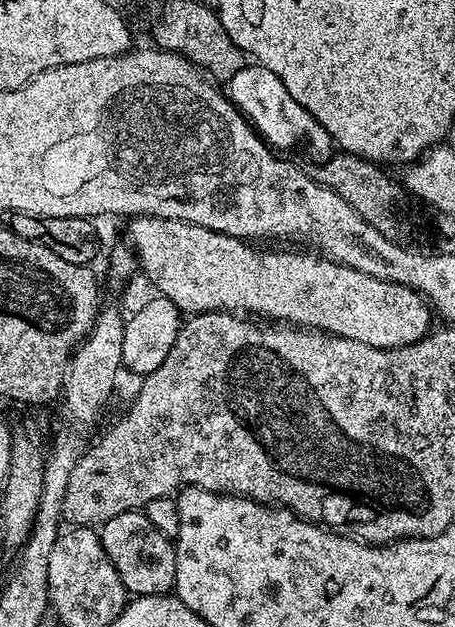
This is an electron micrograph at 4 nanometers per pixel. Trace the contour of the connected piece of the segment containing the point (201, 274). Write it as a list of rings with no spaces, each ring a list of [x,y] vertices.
[[[136,216],[130,221],[131,224],[131,240],[130,247],[135,249],[135,257],[139,259],[139,266],[142,275],[147,275],[149,279],[155,283],[154,290],[158,295],[171,299],[183,314],[198,314],[201,312],[214,312],[219,309],[223,310],[251,310],[253,312],[261,312],[265,316],[273,316],[275,318],[283,318],[285,322],[294,322],[320,332],[328,333],[332,336],[344,336],[350,340],[357,342],[365,342],[365,346],[377,346],[378,348],[400,348],[406,344],[417,342],[420,338],[432,331],[431,316],[433,317],[433,309],[428,304],[426,298],[415,289],[398,284],[397,282],[389,282],[381,278],[373,278],[369,274],[361,274],[357,270],[347,268],[343,264],[337,264],[334,260],[320,258],[318,255],[306,256],[303,252],[254,252],[252,245],[246,240],[241,240],[237,236],[229,234],[221,234],[209,230],[205,226],[197,226],[190,224],[188,220],[170,220],[169,218],[161,218],[160,216]]]

